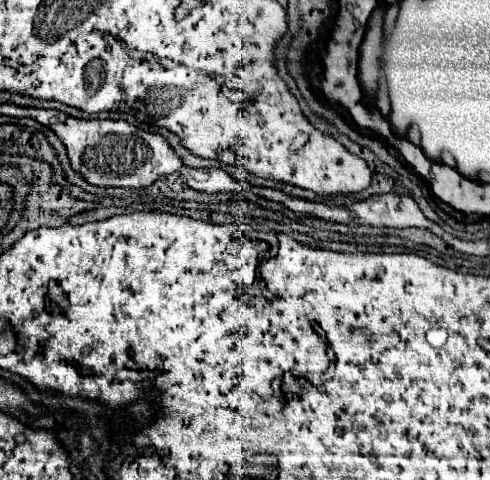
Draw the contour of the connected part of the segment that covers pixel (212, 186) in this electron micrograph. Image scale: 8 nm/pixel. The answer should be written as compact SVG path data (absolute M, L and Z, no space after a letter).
M181 166L181 174L185 176L185 184L197 192L205 192L205 194L219 194L225 190L247 190L251 186L243 186L239 184L231 174L223 172L221 168L211 168L211 170L195 170L195 168L187 168Z

